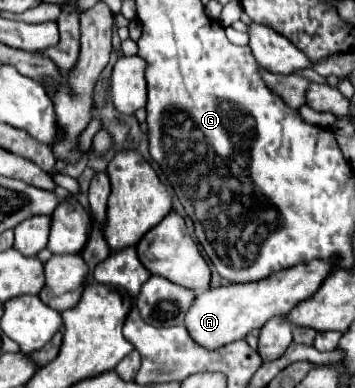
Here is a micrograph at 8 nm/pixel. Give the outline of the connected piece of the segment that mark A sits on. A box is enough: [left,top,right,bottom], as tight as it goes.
[185,259,331,349]

